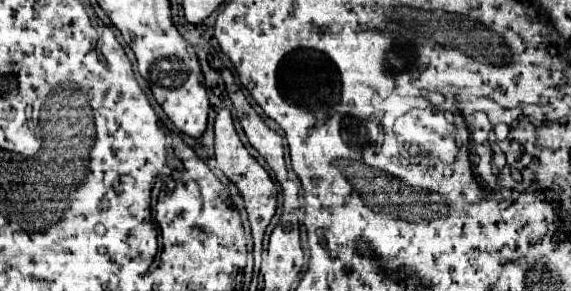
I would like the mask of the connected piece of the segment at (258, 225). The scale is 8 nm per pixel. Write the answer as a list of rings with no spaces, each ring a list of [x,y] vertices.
[[[219,110],[217,118],[215,118],[215,158],[217,158],[217,166],[219,170],[239,188],[239,192],[243,194],[245,200],[245,210],[249,214],[249,224],[251,224],[251,234],[253,234],[253,242],[255,242],[255,268],[259,268],[261,262],[261,242],[263,242],[263,234],[265,228],[269,226],[275,208],[277,208],[277,188],[271,180],[271,176],[267,174],[267,170],[247,152],[247,148],[243,146],[243,142],[239,140],[235,126],[233,126],[233,118],[229,110]]]

